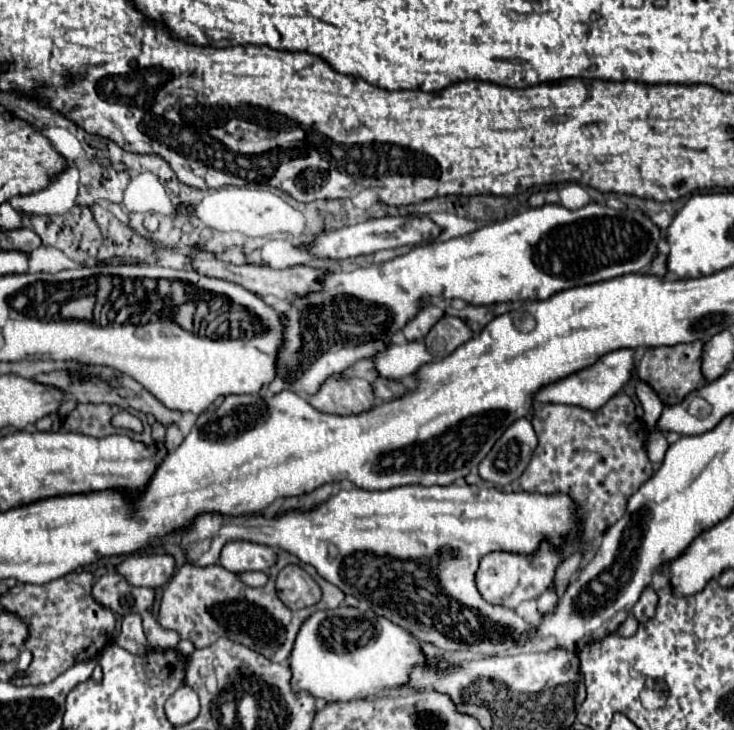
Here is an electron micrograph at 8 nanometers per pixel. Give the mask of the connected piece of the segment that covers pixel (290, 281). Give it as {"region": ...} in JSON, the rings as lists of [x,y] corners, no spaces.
{"region":[[[195,247],[193,257],[191,257],[191,267],[207,277],[217,277],[217,279],[225,279],[231,283],[237,283],[241,287],[245,287],[247,291],[255,293],[261,299],[273,307],[278,312],[284,312],[291,308],[291,299],[293,295],[305,295],[309,291],[319,291],[321,285],[315,281],[319,275],[323,275],[323,269],[311,269],[307,265],[299,265],[299,267],[289,267],[289,269],[271,269],[271,267],[261,267],[261,265],[251,265],[251,263],[227,263],[221,261],[219,257],[215,257],[211,251],[205,251],[201,247]]]}

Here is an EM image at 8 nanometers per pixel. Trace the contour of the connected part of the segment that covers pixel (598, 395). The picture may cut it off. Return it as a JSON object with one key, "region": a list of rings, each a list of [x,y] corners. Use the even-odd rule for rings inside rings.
{"region":[[[617,349],[617,351],[611,351],[611,353],[603,355],[591,367],[587,367],[583,371],[577,371],[577,373],[561,379],[557,383],[551,383],[551,385],[543,387],[537,393],[535,399],[543,401],[543,403],[565,403],[565,405],[583,407],[587,411],[597,411],[629,381],[633,367],[635,367],[635,351],[633,349]]]}

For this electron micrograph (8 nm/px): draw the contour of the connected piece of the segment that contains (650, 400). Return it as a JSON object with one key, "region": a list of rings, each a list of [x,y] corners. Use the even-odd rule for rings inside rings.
{"region":[[[645,381],[637,383],[637,397],[639,397],[639,401],[643,405],[643,411],[645,411],[643,421],[647,423],[647,427],[651,431],[655,431],[655,425],[657,425],[657,421],[661,417],[661,411],[663,411],[663,403],[659,401],[657,393]]]}

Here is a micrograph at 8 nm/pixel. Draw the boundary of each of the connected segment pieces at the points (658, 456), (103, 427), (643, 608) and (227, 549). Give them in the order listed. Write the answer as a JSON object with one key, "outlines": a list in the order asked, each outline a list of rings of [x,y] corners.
{"outlines":[[[[659,431],[651,433],[649,439],[647,439],[647,455],[649,455],[649,461],[651,463],[661,463],[663,457],[665,457],[667,447],[669,447],[669,443],[667,443],[667,439]]],[[[99,403],[99,405],[77,405],[77,409],[65,419],[65,429],[67,431],[79,431],[83,435],[91,435],[91,437],[107,437],[113,433],[123,433],[135,441],[143,441],[143,443],[151,443],[151,427],[147,423],[147,415],[135,409],[127,409],[129,413],[137,415],[143,421],[143,433],[133,433],[129,429],[117,429],[111,425],[111,417],[119,411],[117,405],[107,405],[107,403]]],[[[647,587],[647,589],[643,591],[643,595],[641,595],[641,599],[637,601],[637,605],[633,607],[635,619],[637,619],[639,623],[643,623],[643,621],[649,621],[651,617],[655,617],[657,601],[659,601],[657,593],[655,593],[651,587]]],[[[231,541],[221,551],[221,565],[233,573],[267,571],[275,561],[277,553],[269,545],[251,541]]]]}

